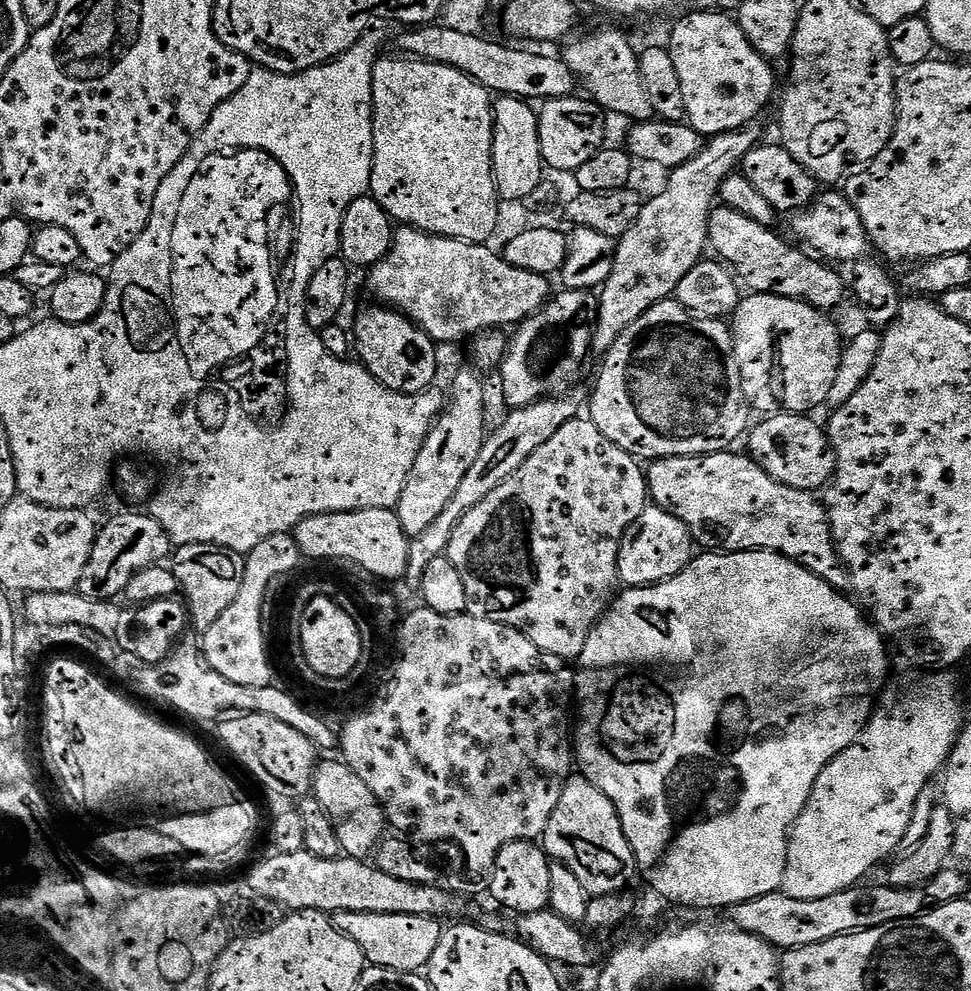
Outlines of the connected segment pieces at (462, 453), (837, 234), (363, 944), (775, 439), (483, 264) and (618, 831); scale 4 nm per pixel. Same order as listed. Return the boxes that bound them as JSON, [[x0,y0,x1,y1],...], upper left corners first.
[[394,372,484,538],[791,191,870,266],[331,912,442,973],[747,412,836,493],[366,226,550,346],[542,774,638,897]]

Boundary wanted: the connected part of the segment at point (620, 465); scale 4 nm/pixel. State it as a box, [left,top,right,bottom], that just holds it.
[447,418,650,662]

